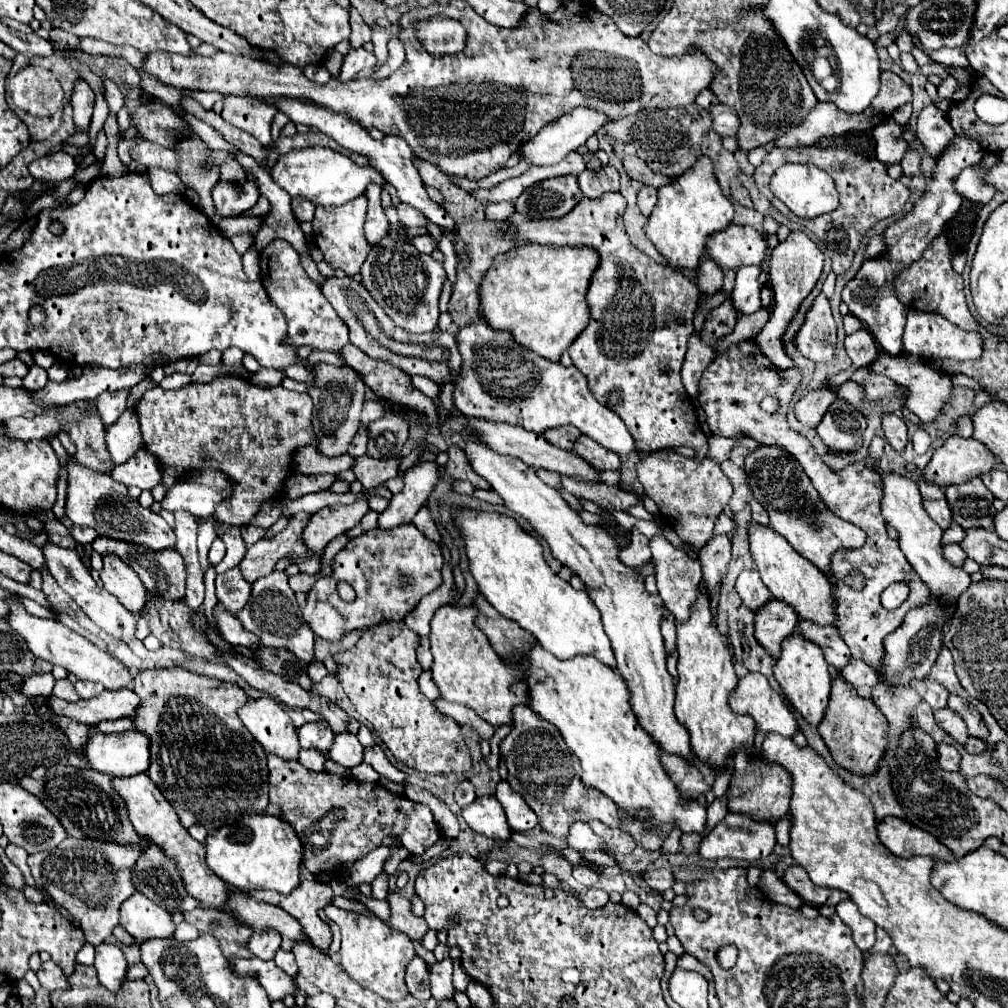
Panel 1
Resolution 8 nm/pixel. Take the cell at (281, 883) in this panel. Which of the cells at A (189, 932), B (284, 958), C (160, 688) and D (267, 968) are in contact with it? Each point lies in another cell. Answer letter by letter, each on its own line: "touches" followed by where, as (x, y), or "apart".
A: apart
B: apart
C: touches (237, 820)
D: apart

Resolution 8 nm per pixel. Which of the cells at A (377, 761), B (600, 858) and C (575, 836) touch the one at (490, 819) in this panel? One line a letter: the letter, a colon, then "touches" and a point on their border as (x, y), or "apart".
A: apart
B: apart
C: apart

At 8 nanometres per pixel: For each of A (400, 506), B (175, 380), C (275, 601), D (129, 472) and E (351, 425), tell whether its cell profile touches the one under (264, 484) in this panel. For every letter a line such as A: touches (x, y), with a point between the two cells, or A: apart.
A: apart
B: touches (174, 389)
C: apart
D: touches (156, 462)
E: touches (311, 419)

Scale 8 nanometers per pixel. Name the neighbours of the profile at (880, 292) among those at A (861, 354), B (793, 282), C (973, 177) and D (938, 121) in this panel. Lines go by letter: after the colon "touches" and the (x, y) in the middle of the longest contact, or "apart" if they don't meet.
A: touches (873, 337)
B: apart
C: touches (957, 176)
D: touches (946, 149)

